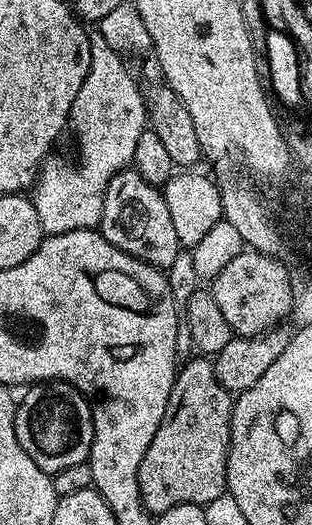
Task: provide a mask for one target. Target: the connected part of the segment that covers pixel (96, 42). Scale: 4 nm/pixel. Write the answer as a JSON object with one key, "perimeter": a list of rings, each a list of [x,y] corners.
{"perimeter":[[[100,32],[91,34],[91,67],[81,84],[81,92],[77,92],[77,100],[73,100],[69,119],[70,129],[72,131],[75,129],[79,159],[76,162],[70,162],[67,158],[55,158],[56,156],[44,158],[33,185],[33,201],[44,235],[96,229],[101,220],[109,180],[113,180],[118,170],[128,169],[135,161],[137,140],[141,140],[144,130],[149,126],[147,103],[144,91],[139,91],[134,76],[127,71],[127,66],[123,61],[125,61],[124,55],[110,47]]]}

